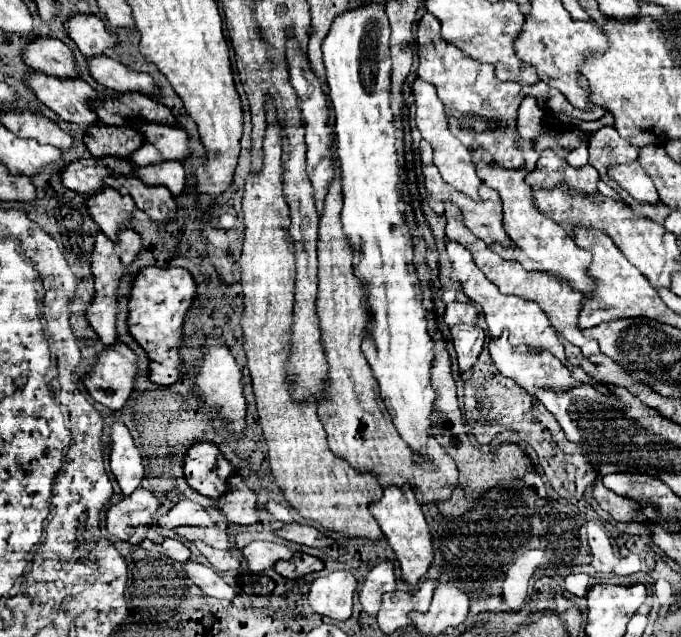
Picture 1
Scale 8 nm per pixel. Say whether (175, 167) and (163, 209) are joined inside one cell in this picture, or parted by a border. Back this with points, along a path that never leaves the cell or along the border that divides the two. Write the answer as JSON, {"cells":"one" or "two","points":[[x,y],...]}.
{"cells":"two","points":[[133,175],[139,178],[139,180],[146,182],[147,184],[166,186],[171,191],[171,194],[173,194],[174,197]]}

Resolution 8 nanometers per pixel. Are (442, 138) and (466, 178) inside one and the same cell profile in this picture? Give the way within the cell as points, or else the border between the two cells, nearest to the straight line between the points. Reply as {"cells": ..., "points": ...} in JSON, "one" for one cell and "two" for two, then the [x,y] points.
{"cells":"one","points":[[452,161]]}

